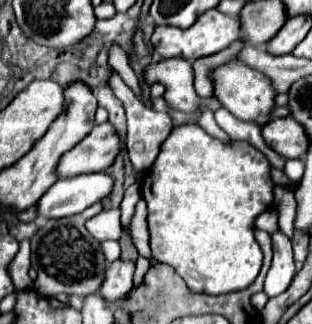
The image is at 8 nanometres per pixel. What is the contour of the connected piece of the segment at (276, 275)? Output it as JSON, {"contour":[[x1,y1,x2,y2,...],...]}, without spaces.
{"contour":[[280,230,278,232,272,232,270,234,272,238,272,248,274,248,274,258,272,258,272,266,268,270,268,276,266,276,266,282,264,282,264,292,266,296,278,296,282,294,294,274,296,274,296,268,294,268,294,260,292,260,292,242,286,234,282,234]]}

